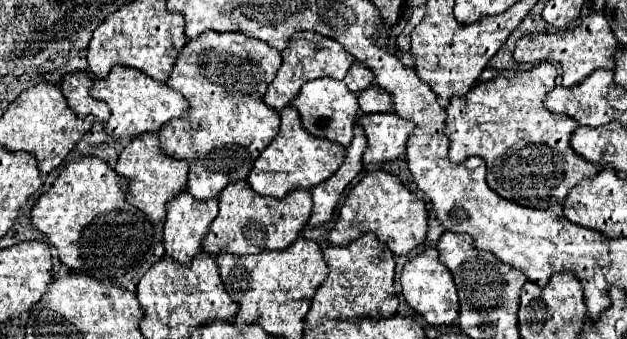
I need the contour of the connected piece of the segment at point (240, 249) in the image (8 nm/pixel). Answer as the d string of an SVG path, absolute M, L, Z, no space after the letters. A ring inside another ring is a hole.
M242 183L228 185L220 197L220 213L212 221L208 235L202 241L202 249L210 255L218 253L234 253L234 255L248 255L258 253L264 249L286 249L298 239L298 233L306 227L310 211L312 211L312 197L310 191L298 189L286 195L286 199L270 199L260 197L252 187Z

